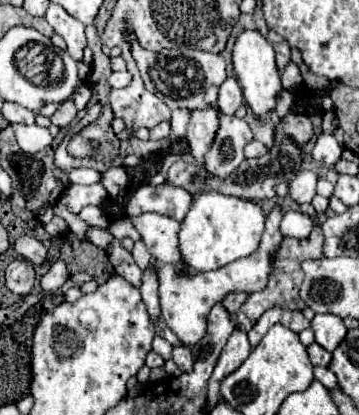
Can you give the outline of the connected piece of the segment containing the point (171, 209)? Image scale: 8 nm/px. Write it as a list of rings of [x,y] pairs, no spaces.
[[[168,183],[144,185],[132,195],[124,213],[128,217],[136,217],[154,211],[160,215],[168,215],[176,221],[182,221],[190,209],[190,203],[192,203],[192,195],[182,187],[174,187]]]

